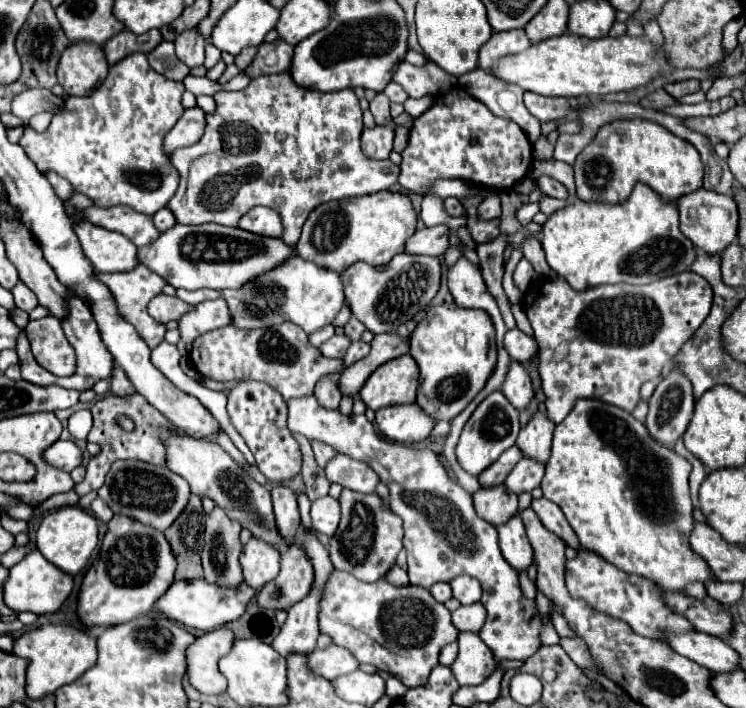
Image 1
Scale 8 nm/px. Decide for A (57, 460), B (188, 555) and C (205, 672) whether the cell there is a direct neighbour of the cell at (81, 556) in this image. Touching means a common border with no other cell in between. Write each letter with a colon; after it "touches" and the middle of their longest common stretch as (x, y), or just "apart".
A: apart
B: apart
C: apart

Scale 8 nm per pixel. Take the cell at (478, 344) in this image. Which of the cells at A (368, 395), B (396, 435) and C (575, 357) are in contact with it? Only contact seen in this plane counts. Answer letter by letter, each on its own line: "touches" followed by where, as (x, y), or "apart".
A: touches (418, 374)
B: touches (424, 412)
C: apart

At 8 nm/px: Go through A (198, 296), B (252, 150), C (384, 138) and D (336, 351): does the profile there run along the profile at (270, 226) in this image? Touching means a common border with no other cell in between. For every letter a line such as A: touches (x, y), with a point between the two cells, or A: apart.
A: apart
B: touches (268, 208)
C: apart
D: apart

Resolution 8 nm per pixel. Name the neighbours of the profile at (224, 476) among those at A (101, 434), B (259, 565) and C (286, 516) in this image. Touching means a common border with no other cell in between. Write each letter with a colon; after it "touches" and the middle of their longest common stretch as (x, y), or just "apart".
A: touches (166, 449)
B: touches (267, 543)
C: touches (275, 520)

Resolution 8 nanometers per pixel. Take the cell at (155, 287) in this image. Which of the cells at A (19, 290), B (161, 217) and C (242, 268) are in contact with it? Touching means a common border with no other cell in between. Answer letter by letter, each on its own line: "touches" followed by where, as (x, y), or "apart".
A: apart
B: apart
C: touches (154, 272)

